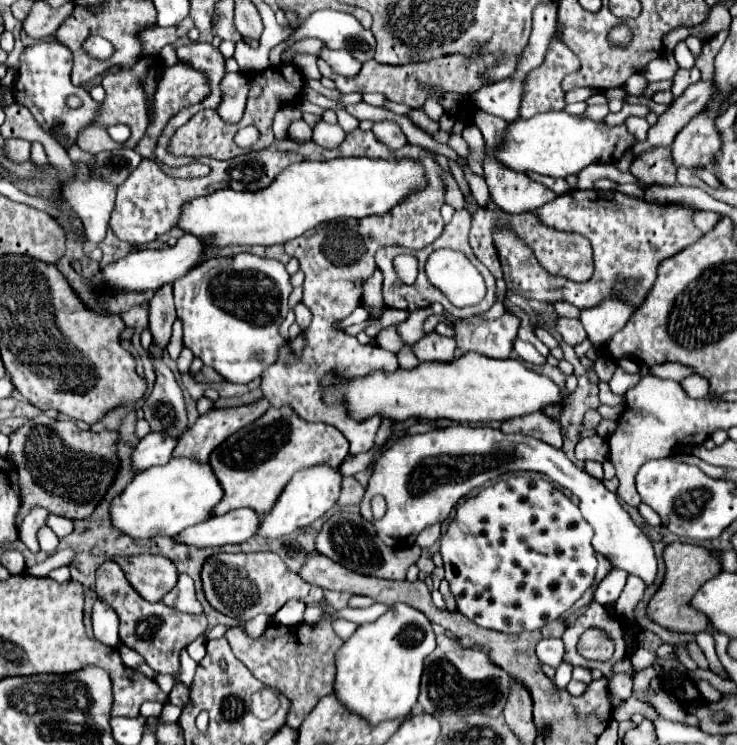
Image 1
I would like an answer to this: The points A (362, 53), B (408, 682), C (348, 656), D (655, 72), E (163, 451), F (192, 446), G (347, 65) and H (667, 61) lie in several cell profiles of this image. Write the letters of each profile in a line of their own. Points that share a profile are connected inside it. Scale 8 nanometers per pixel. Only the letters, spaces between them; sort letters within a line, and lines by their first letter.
A
B C
D H
E
F
G

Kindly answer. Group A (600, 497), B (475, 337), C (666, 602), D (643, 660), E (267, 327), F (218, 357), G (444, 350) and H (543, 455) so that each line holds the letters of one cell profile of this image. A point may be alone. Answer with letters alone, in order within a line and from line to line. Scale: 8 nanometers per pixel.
A H
B
C
D
E F
G

